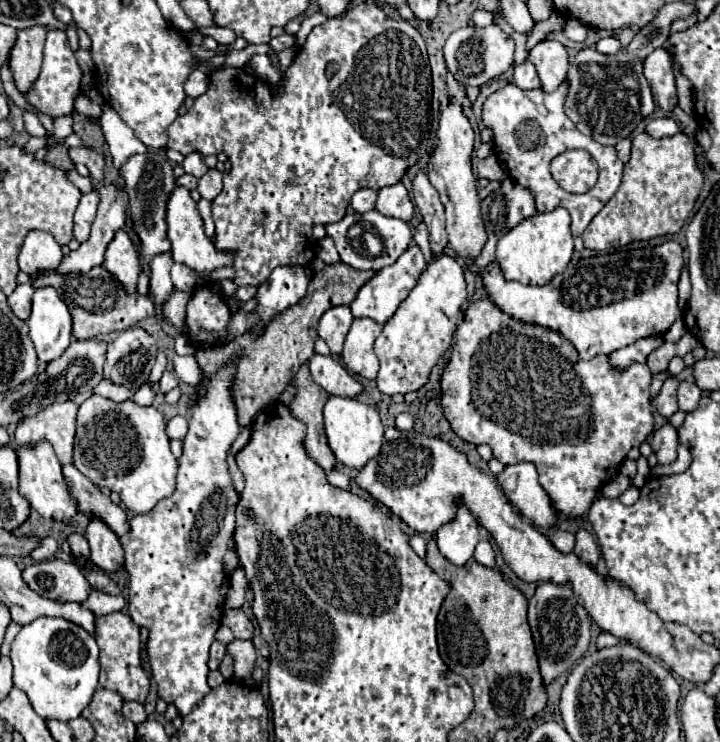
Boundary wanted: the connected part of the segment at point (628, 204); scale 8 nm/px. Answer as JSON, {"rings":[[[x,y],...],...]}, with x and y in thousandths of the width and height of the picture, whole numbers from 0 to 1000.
{"rings":[[[889,179],[878,187],[878,212],[867,222],[864,249],[808,314],[811,333],[839,338],[850,327],[872,330],[878,325],[936,317],[953,301],[972,257],[975,233],[967,225],[964,195],[950,179],[925,187]]]}

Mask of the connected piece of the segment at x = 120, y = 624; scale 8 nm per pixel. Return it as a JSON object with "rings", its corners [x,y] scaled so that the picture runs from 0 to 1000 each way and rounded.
{"rings":[[[172,826],[136,832],[133,842],[133,864],[139,872],[139,923],[164,931],[175,945],[200,947],[208,929],[208,915],[197,899],[194,885],[194,845],[189,845],[189,840],[183,840],[183,834]]]}

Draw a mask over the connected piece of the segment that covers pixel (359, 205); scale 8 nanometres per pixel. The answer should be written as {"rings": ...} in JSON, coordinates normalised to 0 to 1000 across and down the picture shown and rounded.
{"rings":[[[506,252],[506,255],[494,257],[494,263],[489,265],[489,274],[486,274],[486,276],[492,279],[494,287],[508,287],[508,284],[519,282],[519,276],[522,276],[522,263],[525,263],[525,257]]]}

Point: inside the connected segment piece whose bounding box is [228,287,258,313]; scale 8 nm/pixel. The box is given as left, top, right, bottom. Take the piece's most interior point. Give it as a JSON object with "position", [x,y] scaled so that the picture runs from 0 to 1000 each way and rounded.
{"position":[336,395]}

